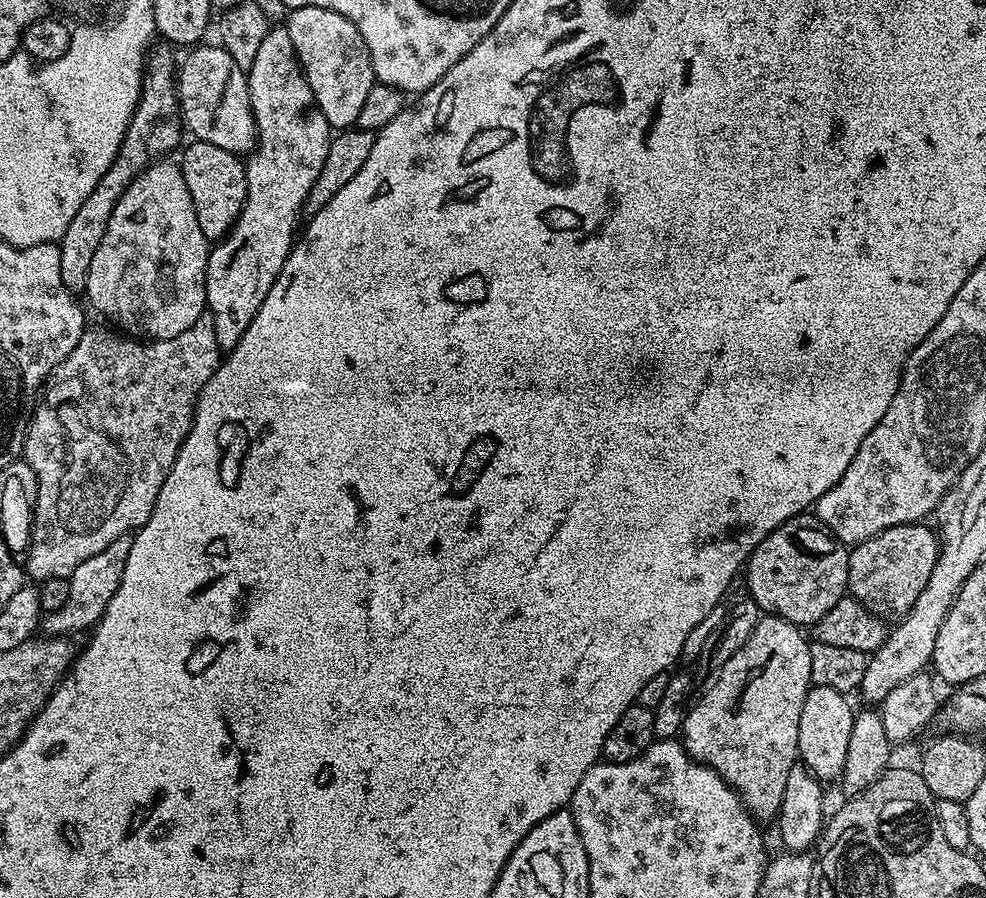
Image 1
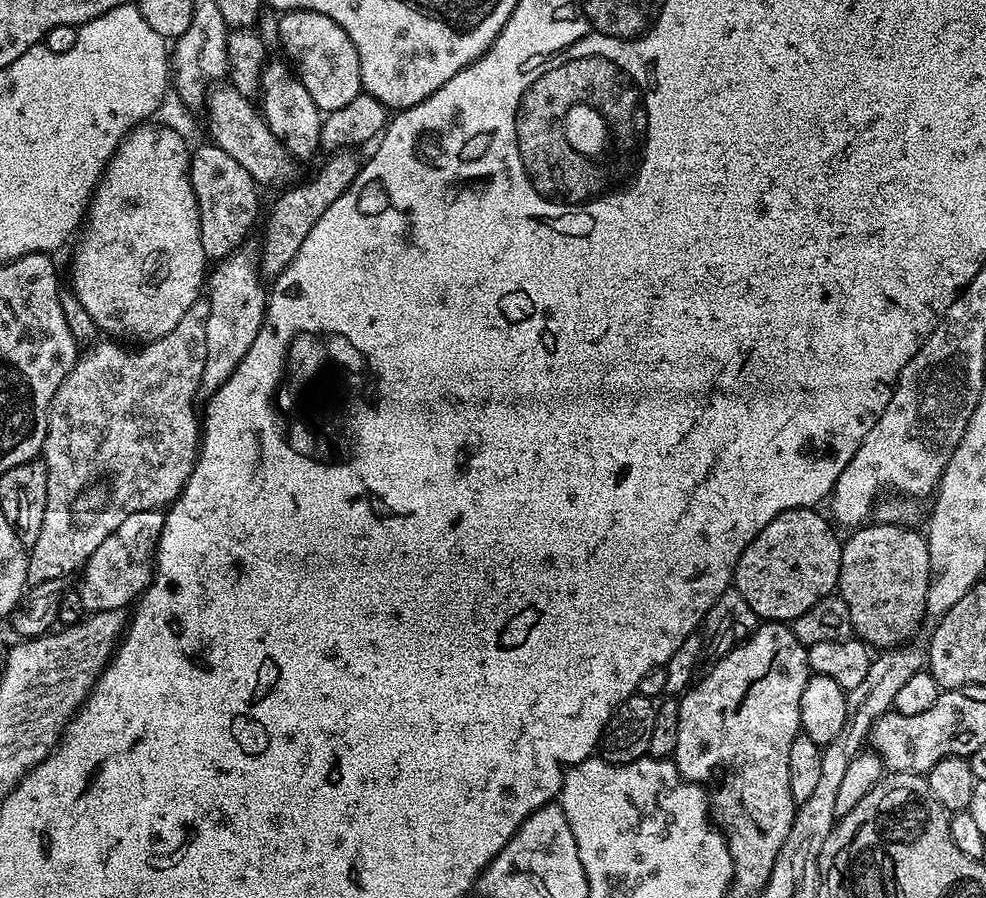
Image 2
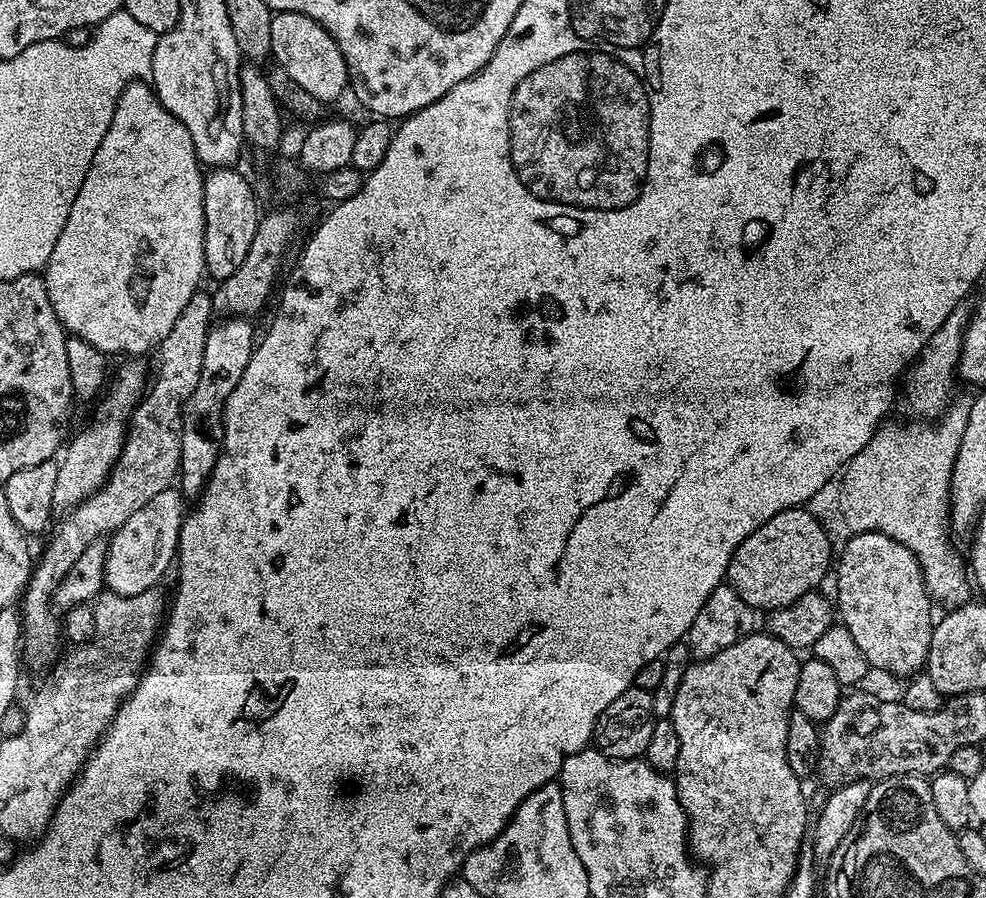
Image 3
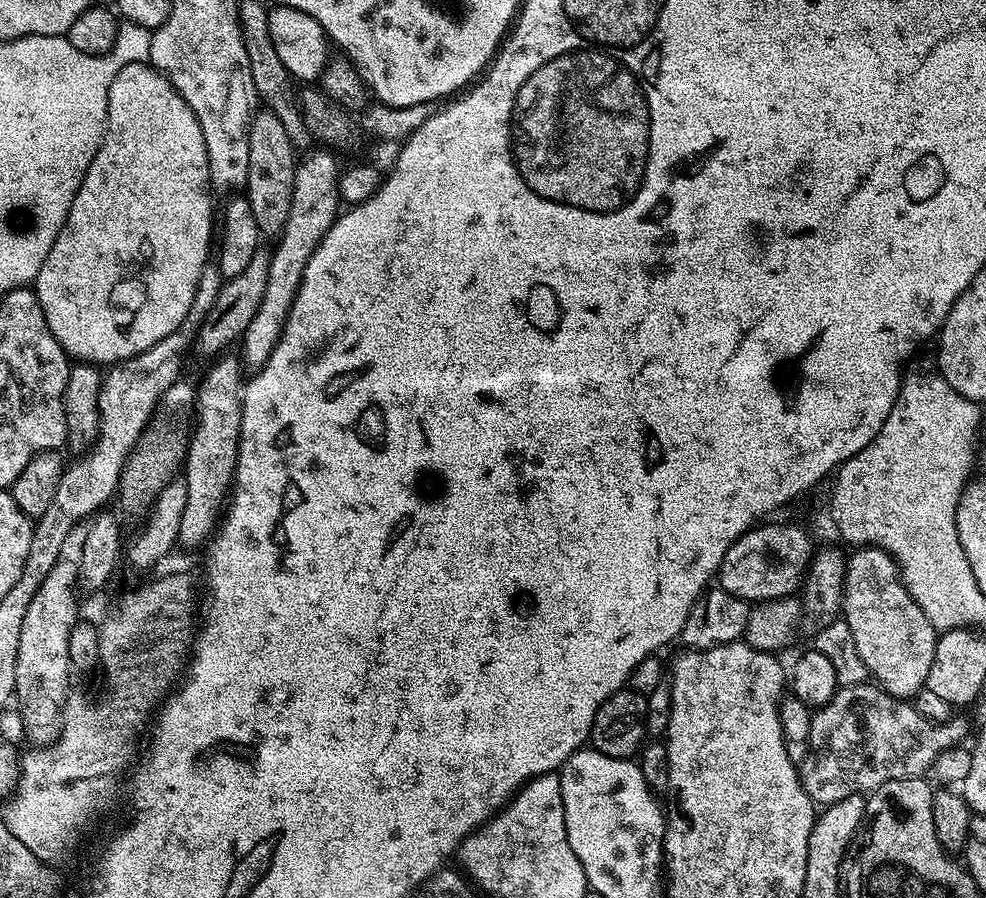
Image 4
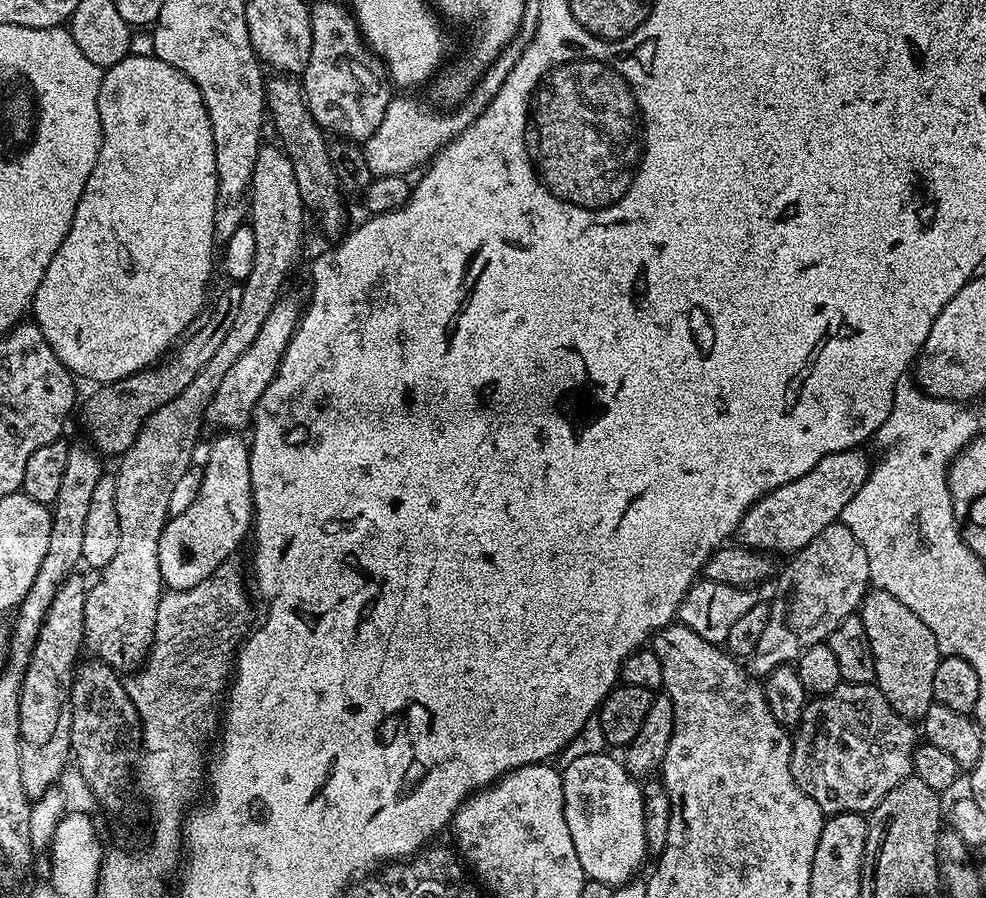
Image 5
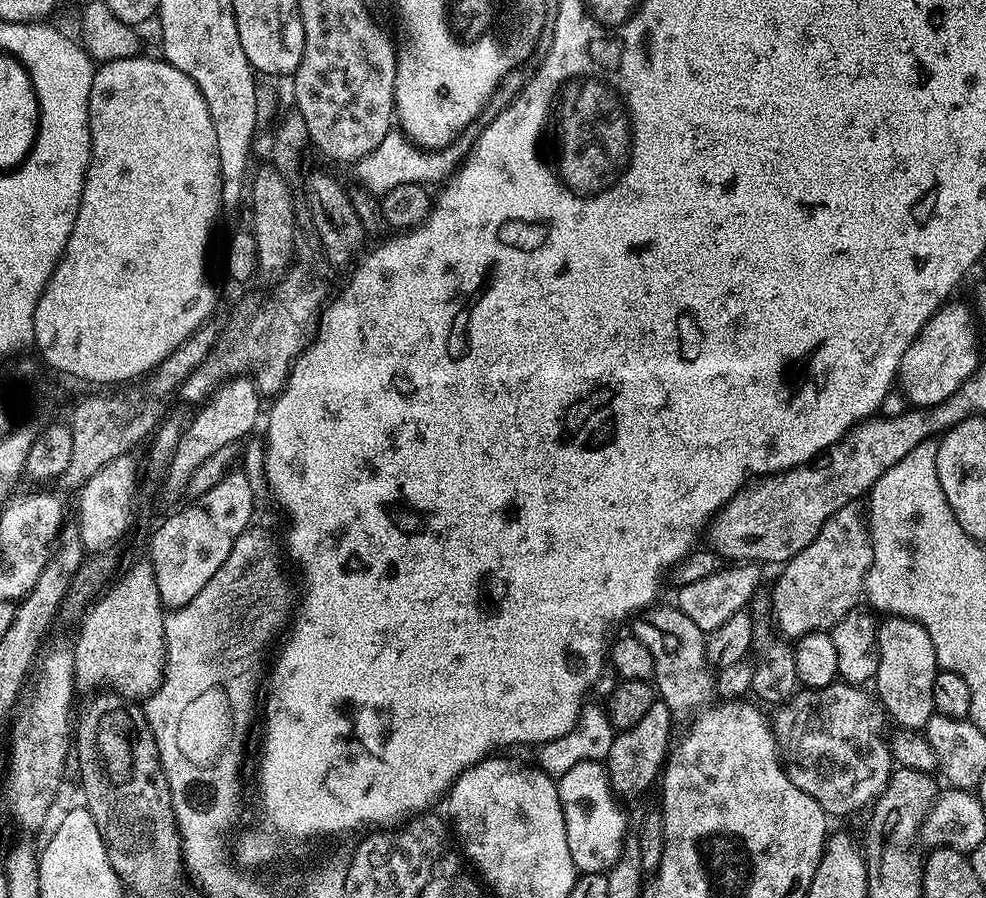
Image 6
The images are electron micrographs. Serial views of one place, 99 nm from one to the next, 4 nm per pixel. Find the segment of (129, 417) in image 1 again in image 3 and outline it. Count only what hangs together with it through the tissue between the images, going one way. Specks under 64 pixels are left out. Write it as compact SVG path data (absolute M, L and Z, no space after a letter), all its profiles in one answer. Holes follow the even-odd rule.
M198 290L190 298L186 310L174 322L170 334L160 341L155 349L156 373L150 376L150 387L144 392L142 399L136 404L130 419L130 427L127 429L127 440L121 450L120 458L113 466L112 472L107 480L96 492L90 494L85 500L71 511L63 513L59 517L60 525L51 529L52 537L48 540L48 545L44 548L44 553L38 556L32 569L32 574L28 578L28 584L22 593L24 600L24 610L22 609L22 656L32 668L44 668L56 663L61 655L60 640L62 642L62 624L58 619L58 613L52 607L52 595L54 590L58 590L58 582L66 578L66 573L70 571L70 566L78 562L82 550L90 546L90 542L107 537L122 526L130 514L134 514L139 507L145 506L154 494L159 494L162 490L173 487L180 471L180 435L184 430L184 401L198 386L198 374L202 374L202 354L206 354L206 338L208 329L214 323L214 309L212 307L212 297L204 290Z

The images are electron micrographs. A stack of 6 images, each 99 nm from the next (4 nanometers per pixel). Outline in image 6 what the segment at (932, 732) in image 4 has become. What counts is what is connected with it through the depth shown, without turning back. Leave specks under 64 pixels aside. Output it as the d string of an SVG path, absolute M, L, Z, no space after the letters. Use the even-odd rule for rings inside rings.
M834 682L825 688L804 688L797 691L791 700L779 705L775 709L776 717L773 715L770 720L772 736L790 782L794 782L798 790L810 794L810 798L814 798L832 818L848 816L858 811L868 799L869 803L879 796L894 771L889 741L885 734L883 736L885 717L881 705L864 691L863 687L843 682Z

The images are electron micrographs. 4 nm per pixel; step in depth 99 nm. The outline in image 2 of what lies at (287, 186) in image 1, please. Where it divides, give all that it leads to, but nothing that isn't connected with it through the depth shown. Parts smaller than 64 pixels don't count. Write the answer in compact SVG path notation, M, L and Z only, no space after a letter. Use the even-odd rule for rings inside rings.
M269 62L264 65L264 73L260 79L262 101L264 100L262 115L268 123L268 129L287 148L289 156L293 158L312 156L320 148L322 113L314 98L310 98L306 86L300 83L299 76L287 63L284 64ZM245 243L244 247L219 261L213 268L216 269L213 272L211 269L206 280L210 314L206 318L206 366L202 370L199 390L199 395L204 398L214 395L230 378L230 374L238 370L242 358L246 358L246 350L250 350L254 338L258 338L258 330L266 322L264 311L268 309L270 299L260 275L255 243Z

